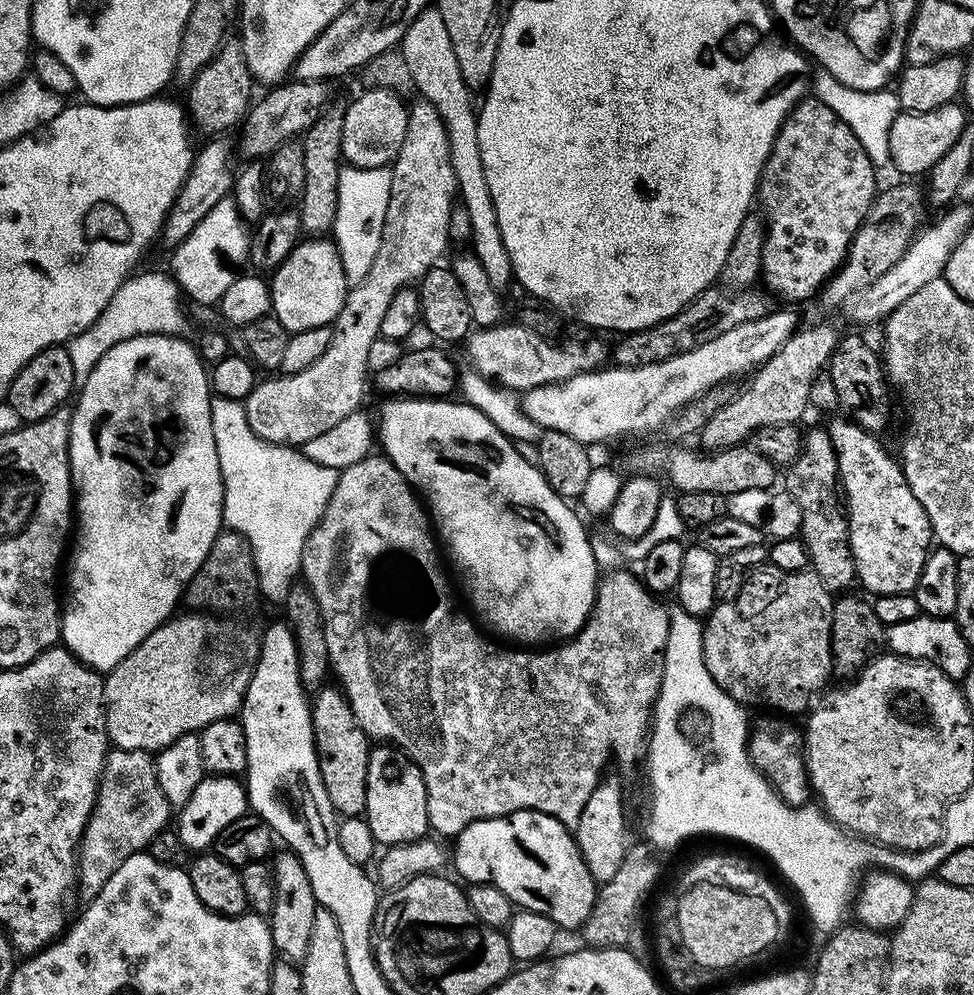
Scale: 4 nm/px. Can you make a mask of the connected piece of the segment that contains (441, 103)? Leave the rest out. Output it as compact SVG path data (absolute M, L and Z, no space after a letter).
M434 6L426 7L406 30L400 39L398 51L404 55L414 77L414 86L427 103L438 110L442 122L446 126L446 134L450 142L450 162L454 166L459 203L464 204L470 214L473 236L470 241L471 251L475 252L478 262L486 270L490 282L497 286L512 284L514 277L510 258L506 254L506 246L502 246L502 234L498 230L498 216L494 210L494 200L490 198L490 186L486 186L486 170L482 170L482 154L478 146L477 109L472 108L473 93L462 78L462 70L458 70L458 58L454 58L454 46L450 42L450 33L446 31L446 22L442 22L442 14Z

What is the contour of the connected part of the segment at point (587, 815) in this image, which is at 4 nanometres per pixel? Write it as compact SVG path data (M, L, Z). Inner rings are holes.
M601 779L594 794L586 798L586 806L582 806L582 818L578 818L574 829L576 845L586 862L586 870L590 870L597 885L614 878L614 873L622 867L622 858L626 858L630 843L628 820L624 817L624 792L618 781L608 779Z

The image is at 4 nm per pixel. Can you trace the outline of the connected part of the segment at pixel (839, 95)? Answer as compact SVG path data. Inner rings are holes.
M823 70L817 71L817 73L817 76L815 73L810 80L810 88L815 99L826 102L826 106L830 106L830 110L834 110L834 114L838 114L838 118L842 118L842 122L846 122L846 126L850 126L850 130L854 130L854 138L858 138L858 142L862 142L862 150L866 150L872 164L887 165L889 163L890 126L894 126L894 118L899 116L902 111L895 91L889 90L887 87L878 90L854 90L850 86L838 82L838 78L834 78L834 74Z

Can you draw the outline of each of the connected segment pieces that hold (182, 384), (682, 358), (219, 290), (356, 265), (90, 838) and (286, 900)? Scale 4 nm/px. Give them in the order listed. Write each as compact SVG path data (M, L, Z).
M135 336L135 337L134 337L134 338L130 338L130 339L129 339L129 340L123 340L123 341L122 341L122 342L118 342L118 343L117 343L117 344L116 344L116 345L114 345L114 347L112 347L112 348L111 348L111 349L110 349L110 350L106 350L106 354L102 354L102 358L101 358L101 359L100 359L100 360L99 360L99 362L98 362L98 363L97 363L97 364L96 364L96 365L95 365L95 366L94 366L94 370L90 370L90 378L86 378L86 386L85 386L85 387L84 387L84 388L81 388L81 389L79 389L79 392L78 392L78 395L77 395L77 396L76 396L76 397L75 397L75 400L76 400L76 404L75 404L75 400L74 400L74 407L73 407L73 408L72 408L72 425L71 425L71 426L70 426L70 442L69 442L69 443L68 443L68 457L69 457L69 458L70 458L70 470L71 470L71 471L72 471L72 486L73 486L73 489L74 489L74 544L75 544L75 540L76 540L76 549L74 549L74 550L73 550L73 552L72 552L72 549L71 549L71 552L70 552L70 560L71 560L71 556L72 556L72 569L70 569L70 570L69 570L69 572L68 572L68 600L67 600L67 596L66 596L66 603L65 603L65 604L64 604L64 605L63 605L63 608L62 608L62 619L61 619L61 621L60 621L60 634L61 634L61 637L62 637L62 644L63 644L63 647L65 647L65 648L69 648L69 649L70 649L70 651L72 651L72 653L74 653L74 654L75 654L75 655L76 655L76 656L77 656L77 658L78 658L78 659L80 659L80 660L81 660L81 662L83 662L83 664L88 664L88 665L90 665L90 667L91 667L91 668L94 668L94 669L96 669L96 671L97 671L97 672L99 672L99 673L101 673L101 674L107 674L107 673L109 673L109 672L111 672L111 671L112 671L112 669L114 669L114 668L116 668L116 667L117 667L117 666L118 666L118 662L122 662L122 658L126 658L126 654L130 654L130 653L131 653L131 652L132 652L132 651L134 651L134 649L136 649L136 647L137 647L137 646L138 646L138 645L139 645L139 644L141 644L141 642L143 642L143 641L144 641L144 640L145 640L145 639L146 639L146 638L147 638L147 637L148 637L148 636L149 636L149 635L150 635L150 634L151 634L151 632L153 632L153 631L154 631L154 630L158 630L158 626L162 626L162 625L163 625L163 624L164 624L164 621L165 621L165 620L167 620L167 619L169 619L169 617L171 617L171 616L172 616L172 615L173 615L173 613L175 613L175 612L176 612L176 611L177 611L177 608L176 608L176 603L178 603L178 602L179 602L179 600L180 600L180 603L181 603L181 600L182 600L182 597L183 597L183 596L184 596L184 595L185 595L185 592L186 592L186 589L187 589L187 587L188 587L188 583L190 583L190 582L191 582L191 581L192 581L192 579L193 579L193 578L194 578L194 574L198 574L198 573L199 573L199 572L200 572L200 567L201 567L201 566L202 566L202 562L206 562L206 554L210 554L210 546L214 546L214 538L215 538L215 537L216 537L216 536L217 536L217 535L218 535L218 534L219 534L219 533L220 533L220 531L222 531L222 525L223 525L223 524L224 524L224 483L223 483L223 482L222 482L222 474L221 474L221 473L220 473L220 463L219 463L219 462L218 462L218 446L214 446L214 426L213 426L213 425L212 425L212 401L213 401L213 399L214 399L214 396L213 396L213 393L212 393L212 392L211 392L211 391L210 391L210 376L209 376L209 373L208 373L208 372L207 372L207 371L206 371L206 365L205 365L205 363L204 363L204 361L203 361L203 360L201 360L201 359L200 359L200 353L199 353L199 351L197 351L197 349L196 349L196 348L195 348L195 347L193 347L193 345L192 345L192 348L191 348L191 346L190 346L190 345L188 345L188 344L187 344L187 342L186 342L186 341L184 341L184 338L181 338L181 337L180 337L180 336Z
M780 306L767 312L762 318L742 322L742 326L734 326L734 330L726 330L726 334L721 334L719 338L702 342L702 346L686 354L678 354L666 362L654 362L650 366L637 368L604 366L595 372L583 372L574 378L563 380L560 384L531 388L522 396L524 413L534 418L541 430L562 430L562 434L570 434L570 438L578 438L578 442L589 446L600 444L603 440L616 440L619 436L640 436L643 432L654 431L655 428L663 429L692 400L697 400L711 388L719 388L725 382L732 382L728 380L742 375L743 372L751 373L761 364L765 364L791 336L796 335L796 316L788 308L791 307Z
M229 198L216 203L210 209L210 214L206 214L206 218L202 218L202 222L198 222L198 226L194 226L194 230L190 230L187 238L171 253L172 268L170 267L170 272L176 283L180 285L181 293L187 299L189 296L189 301L197 304L215 305L222 298L222 294L226 294L230 282L236 280L238 273L243 269L240 267L249 263L249 243L250 232L245 221L240 218L240 211L236 208L236 201Z
M341 167L338 178L338 214L334 229L334 243L342 258L342 270L346 270L349 285L360 284L374 262L374 254L382 238L382 226L386 218L386 206L390 202L392 170L387 168Z
M113 747L104 759L104 772L96 791L94 810L84 828L78 849L78 896L87 902L110 882L110 874L135 852L143 852L148 843L169 827L170 805L162 786L158 786L153 753Z
M291 850L283 851L277 851L270 860L274 878L274 906L267 922L275 955L279 959L287 960L289 964L299 966L304 963L306 950L310 950L310 938L314 934L318 905L314 898L314 886L310 886L310 878L306 878L302 862Z

